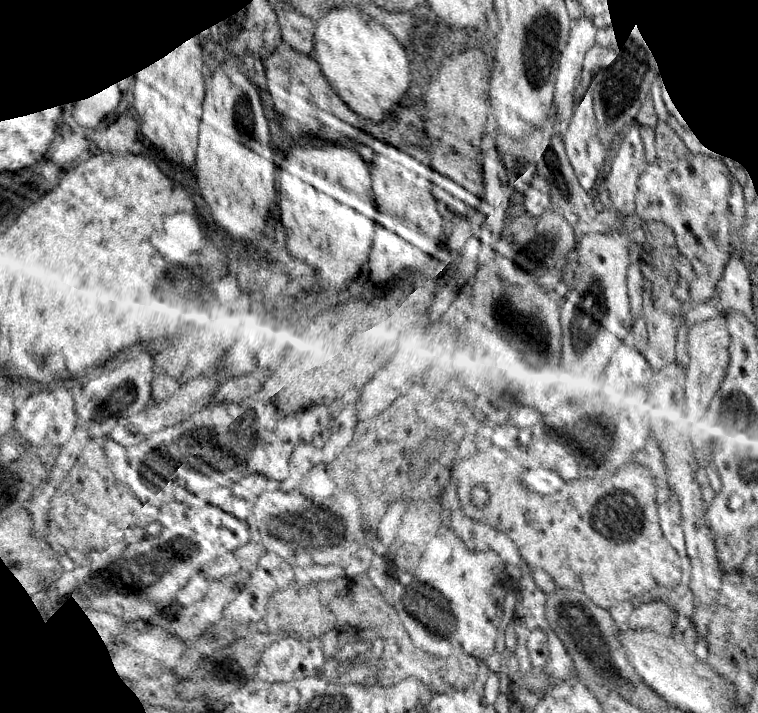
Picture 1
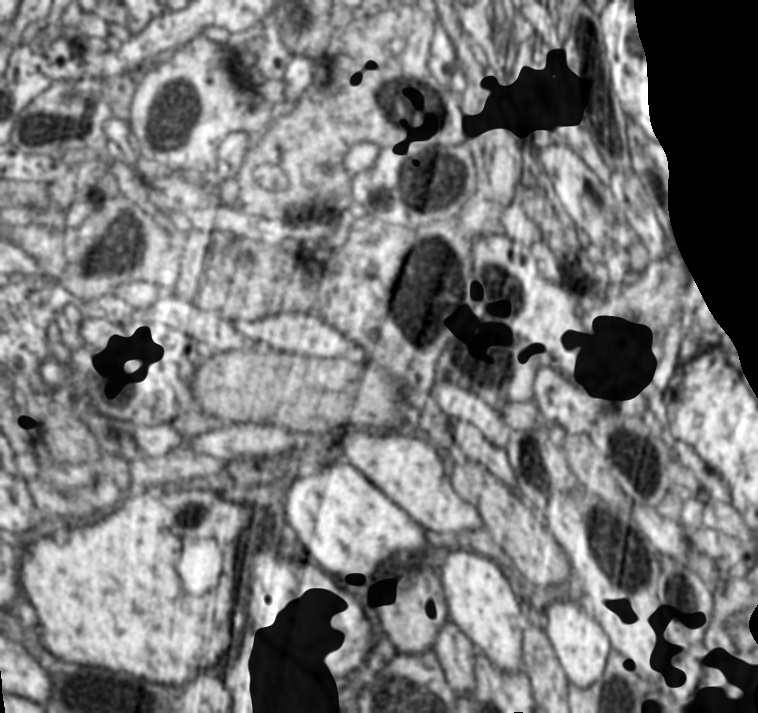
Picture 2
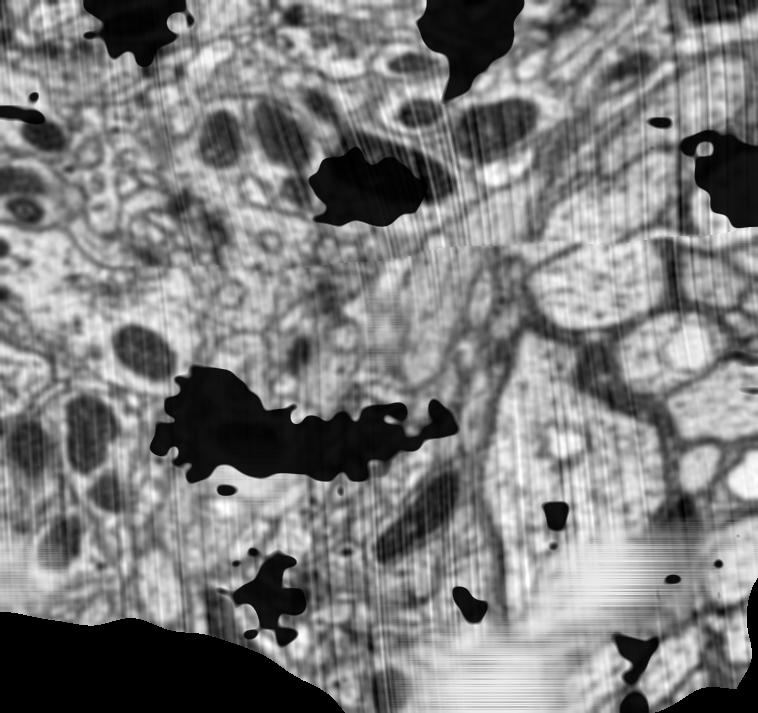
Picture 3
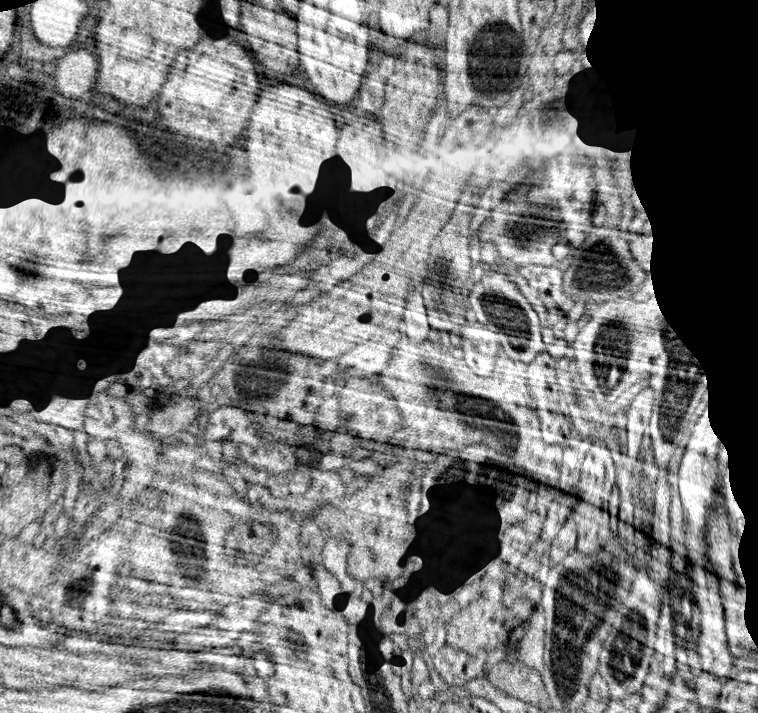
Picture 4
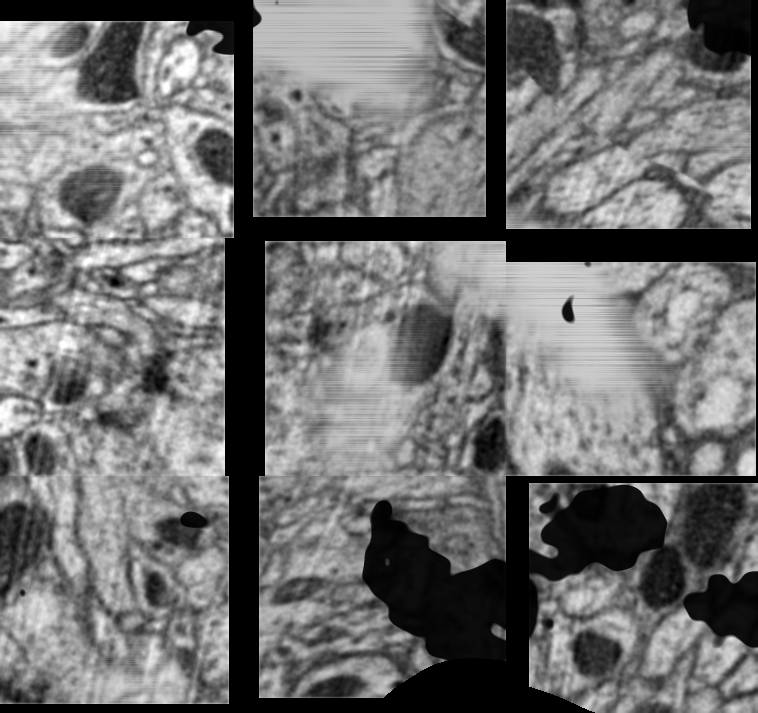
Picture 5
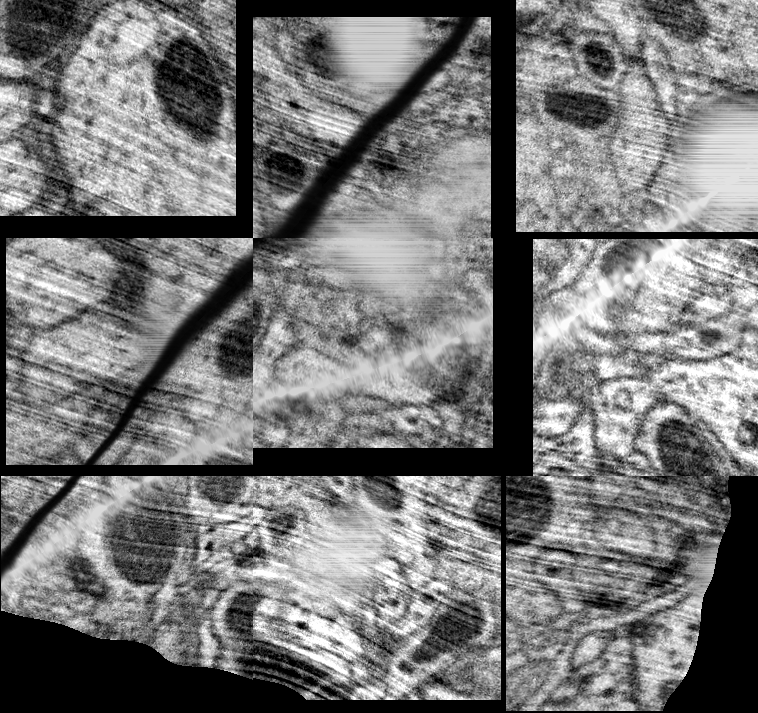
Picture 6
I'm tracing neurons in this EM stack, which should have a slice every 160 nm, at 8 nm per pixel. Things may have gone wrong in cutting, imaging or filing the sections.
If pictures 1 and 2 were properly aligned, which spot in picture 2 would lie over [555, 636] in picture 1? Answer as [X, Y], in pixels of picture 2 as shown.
[271, 25]

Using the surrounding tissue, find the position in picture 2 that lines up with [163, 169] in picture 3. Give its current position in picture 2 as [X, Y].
[367, 50]

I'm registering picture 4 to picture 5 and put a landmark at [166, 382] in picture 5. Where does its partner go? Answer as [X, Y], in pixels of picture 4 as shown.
[282, 582]

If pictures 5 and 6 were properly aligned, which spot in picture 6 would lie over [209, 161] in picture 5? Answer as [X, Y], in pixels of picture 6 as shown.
[393, 483]

